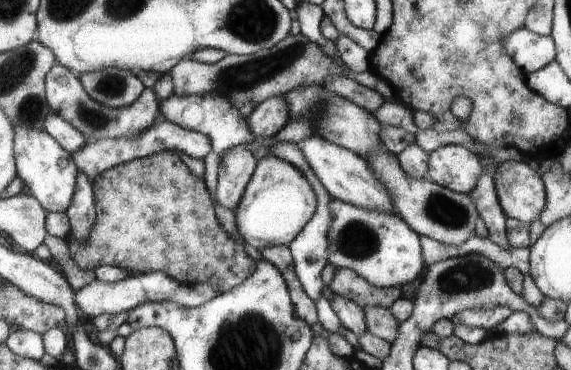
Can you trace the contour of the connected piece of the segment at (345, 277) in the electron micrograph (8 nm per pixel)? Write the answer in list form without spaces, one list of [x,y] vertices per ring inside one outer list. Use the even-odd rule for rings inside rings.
[[[345,268],[336,269],[329,287],[332,292],[352,300],[360,308],[366,308],[366,306],[390,308],[402,296],[400,286],[378,288],[366,282],[366,279],[356,274],[354,270]]]

